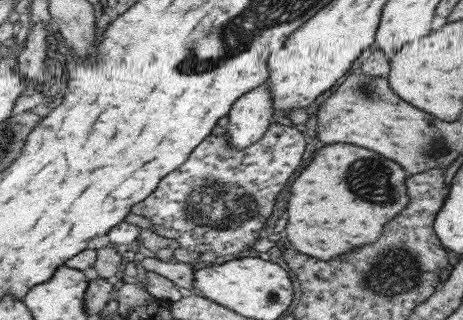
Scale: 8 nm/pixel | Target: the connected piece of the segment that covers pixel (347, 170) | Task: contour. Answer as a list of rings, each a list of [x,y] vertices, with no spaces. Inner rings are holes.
[[[345,143],[325,144],[314,152],[311,163],[291,185],[291,197],[287,201],[287,227],[285,235],[295,251],[317,259],[333,259],[367,243],[373,243],[381,235],[387,219],[393,219],[409,203],[405,181],[407,173],[387,158],[367,151],[363,147]]]

